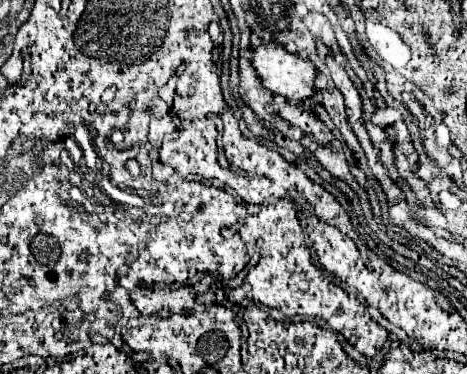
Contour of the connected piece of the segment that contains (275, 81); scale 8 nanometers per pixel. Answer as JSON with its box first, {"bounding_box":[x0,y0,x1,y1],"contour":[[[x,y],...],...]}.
{"bounding_box":[251,42,317,102],"contour":[[[269,42],[269,44],[263,44],[263,46],[255,48],[251,64],[253,64],[261,84],[267,90],[271,90],[273,94],[283,96],[287,102],[301,102],[301,100],[309,98],[315,92],[315,86],[313,86],[315,76],[317,76],[315,66],[309,60],[305,60],[297,54],[289,54],[281,44]]]}

